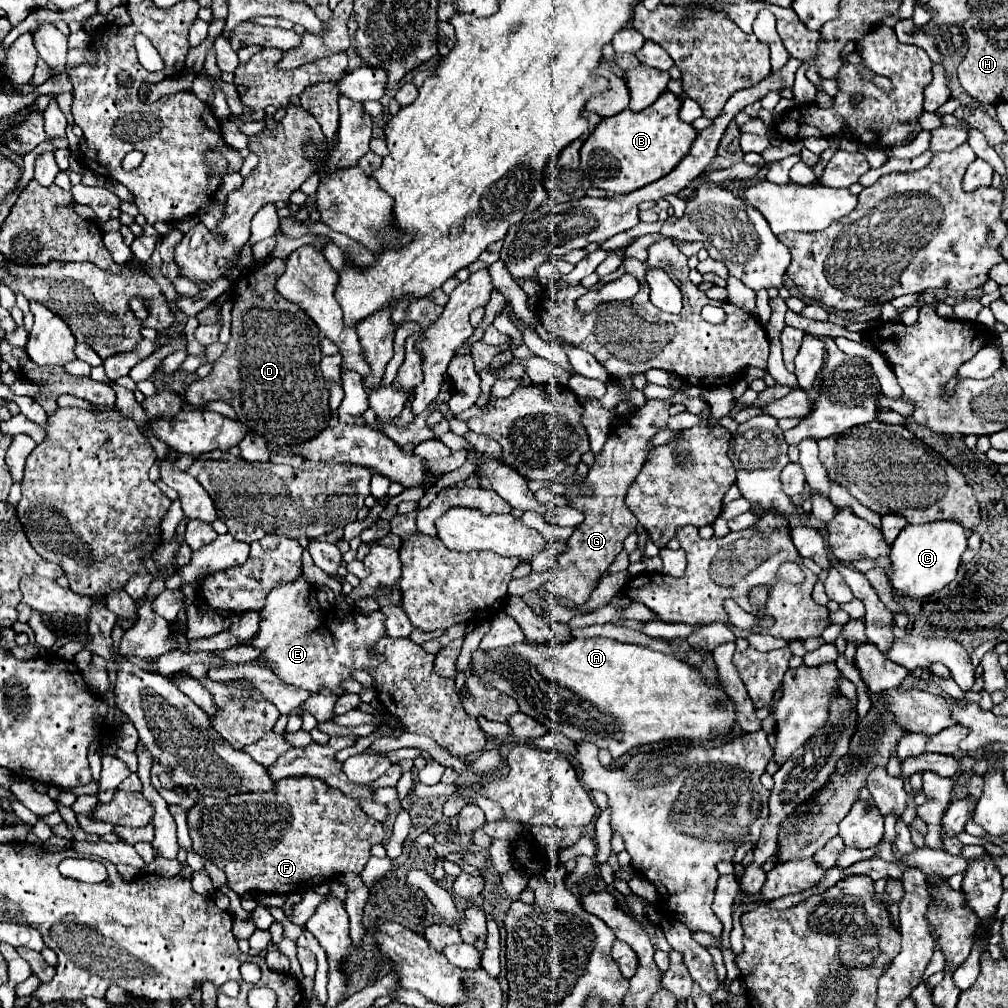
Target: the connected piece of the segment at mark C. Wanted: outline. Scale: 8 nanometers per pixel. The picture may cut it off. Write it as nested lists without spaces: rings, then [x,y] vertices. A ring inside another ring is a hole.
[[[951,520],[921,526],[907,524],[905,530],[901,530],[897,540],[893,542],[889,552],[889,560],[893,566],[891,576],[893,590],[903,594],[905,598],[927,598],[943,590],[947,584],[955,580],[957,568],[961,564],[961,554],[965,550],[967,550],[967,532]]]

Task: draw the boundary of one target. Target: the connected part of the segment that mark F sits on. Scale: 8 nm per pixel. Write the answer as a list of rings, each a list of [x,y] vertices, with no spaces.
[[[311,776],[281,778],[271,792],[235,794],[229,798],[201,798],[187,814],[193,850],[217,864],[237,894],[259,890],[265,894],[303,894],[317,884],[325,884],[345,872],[361,872],[371,858],[371,846],[383,842],[381,822],[369,818],[341,790],[329,788],[323,780]]]

